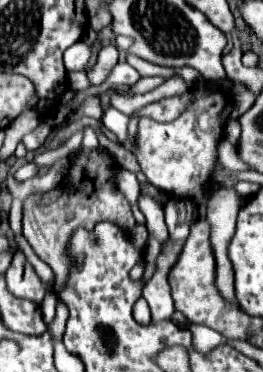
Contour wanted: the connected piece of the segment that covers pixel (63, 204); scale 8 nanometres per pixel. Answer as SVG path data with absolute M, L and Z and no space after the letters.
M80 148L76 152L76 162L68 170L66 194L50 206L38 206L40 194L32 196L24 204L22 232L24 232L26 240L30 242L30 246L34 248L34 252L54 270L54 274L56 274L54 290L56 292L64 286L66 274L70 270L70 260L66 256L66 246L68 246L68 240L70 240L70 234L72 234L74 228L84 226L86 230L92 230L96 226L96 222L108 220L108 222L114 222L114 224L122 226L126 232L132 232L132 228L136 224L128 200L122 196L122 192L114 184L116 168L118 166L116 166L114 158L106 150L102 150L102 148L98 148L98 150Z

